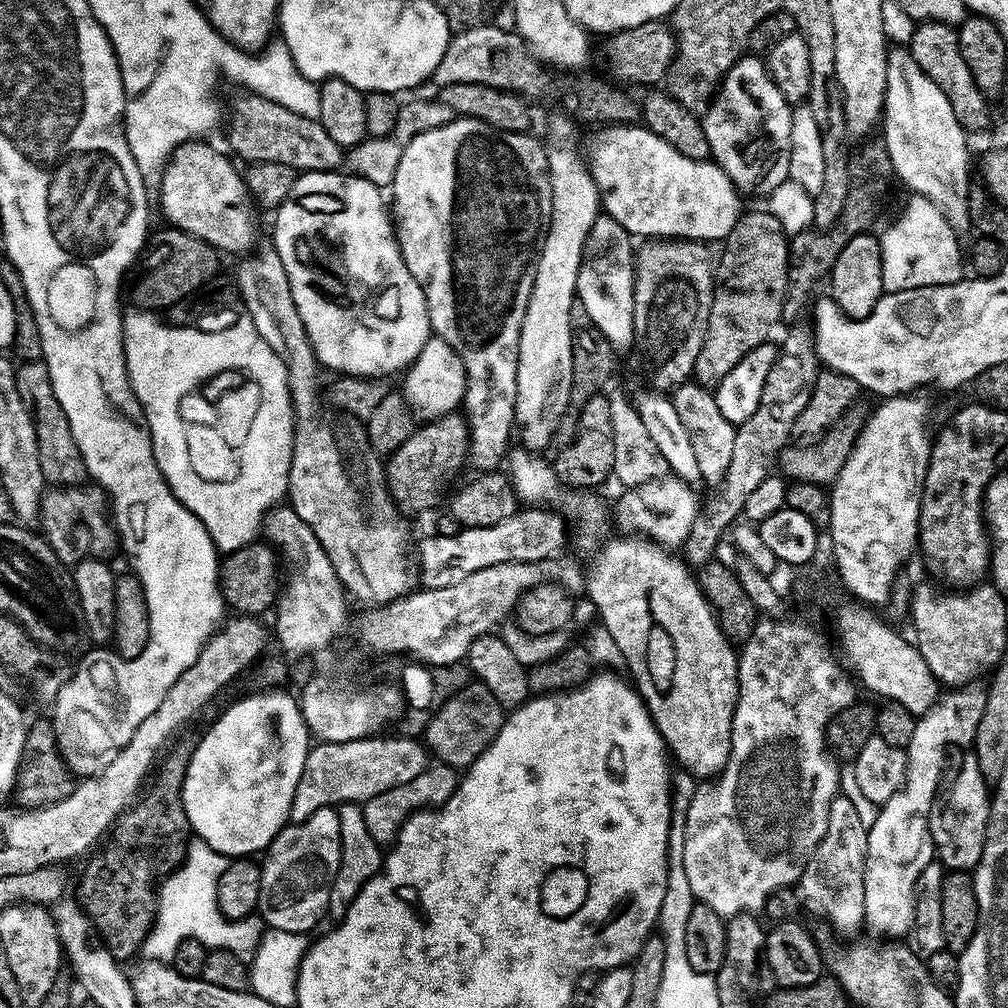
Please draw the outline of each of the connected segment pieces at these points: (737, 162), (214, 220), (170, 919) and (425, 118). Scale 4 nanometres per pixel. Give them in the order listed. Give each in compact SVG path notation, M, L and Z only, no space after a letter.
M741 55L736 65L724 75L711 106L702 117L702 123L711 159L731 178L737 192L745 197L767 198L778 186L782 186L784 180L789 179L792 109L793 105L789 104L782 90L778 90L767 63L759 55Z
M208 142L179 144L165 164L164 175L158 181L160 208L168 219L165 221L186 234L202 238L221 253L251 253L256 240L256 224L252 221L254 204L241 169L232 165L233 157L227 151L219 152L214 145L204 143Z
M192 838L188 841L188 855L183 864L168 876L160 885L158 903L156 905L156 921L144 940L142 949L143 955L152 962L172 962L175 958L175 951L186 939L196 939L205 945L208 950L223 950L232 952L237 958L245 962L251 961L252 955L256 953L256 947L260 944L262 935L262 924L259 919L249 918L247 920L230 920L220 913L218 906L218 878L222 878L222 870L226 870L229 857L218 854L206 842L199 838Z
M443 99L412 100L401 103L398 110L398 122L394 122L394 130L382 138L363 140L358 146L347 149L346 168L353 176L361 176L369 180L375 188L384 190L394 182L394 174L398 174L398 162L402 162L402 150L418 138L418 134L426 134L426 130L434 130L438 126L446 126L454 118L452 107L444 103Z

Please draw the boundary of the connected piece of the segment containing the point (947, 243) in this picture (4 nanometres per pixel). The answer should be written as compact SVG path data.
M915 194L907 197L904 213L885 230L879 233L884 271L884 291L905 292L907 288L953 284L961 279L960 240L957 229L953 228L938 210L934 202Z

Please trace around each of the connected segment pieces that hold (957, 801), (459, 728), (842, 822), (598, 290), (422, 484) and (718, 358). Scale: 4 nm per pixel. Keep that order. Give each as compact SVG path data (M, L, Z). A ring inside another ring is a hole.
M968 754L961 762L960 769L957 770L948 793L946 792L947 788L943 793L942 803L928 817L928 829L932 835L935 855L945 869L975 869L977 862L982 858L982 846L986 842L990 799L990 784L982 778L982 770L978 770L978 758L975 754Z
M469 682L457 687L453 692L456 693L449 700L447 697L431 713L422 740L429 753L439 763L448 764L457 770L467 770L490 747L493 738L500 733L500 728L506 719L506 710L498 702L498 698L490 694L485 684Z
M838 794L830 802L826 834L812 852L812 858L798 881L800 899L812 912L832 923L840 936L861 931L864 923L864 867L866 866L866 820L860 817L856 804L845 794Z
M607 214L596 217L594 226L584 243L584 257L578 270L576 299L584 307L588 320L605 336L613 349L633 347L634 338L634 240L627 230L618 226Z
M458 412L419 425L404 444L389 455L385 465L389 492L397 507L406 514L432 507L444 474L458 473L464 460L467 461L469 440L467 419Z
M767 210L745 211L727 236L724 253L714 268L708 329L692 367L694 380L702 387L717 388L750 350L771 337L772 327L781 323L782 306L788 297L788 241L782 222Z

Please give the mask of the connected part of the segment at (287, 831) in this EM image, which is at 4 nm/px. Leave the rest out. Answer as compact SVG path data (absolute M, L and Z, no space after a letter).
M335 807L318 810L300 824L289 823L262 856L259 919L269 929L311 933L320 915L327 913L330 886L339 865L340 831Z

